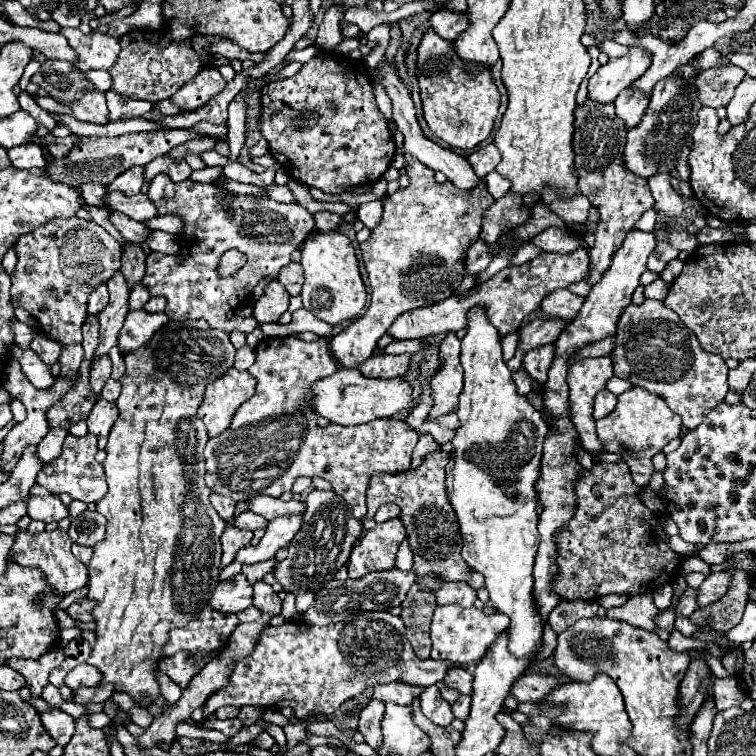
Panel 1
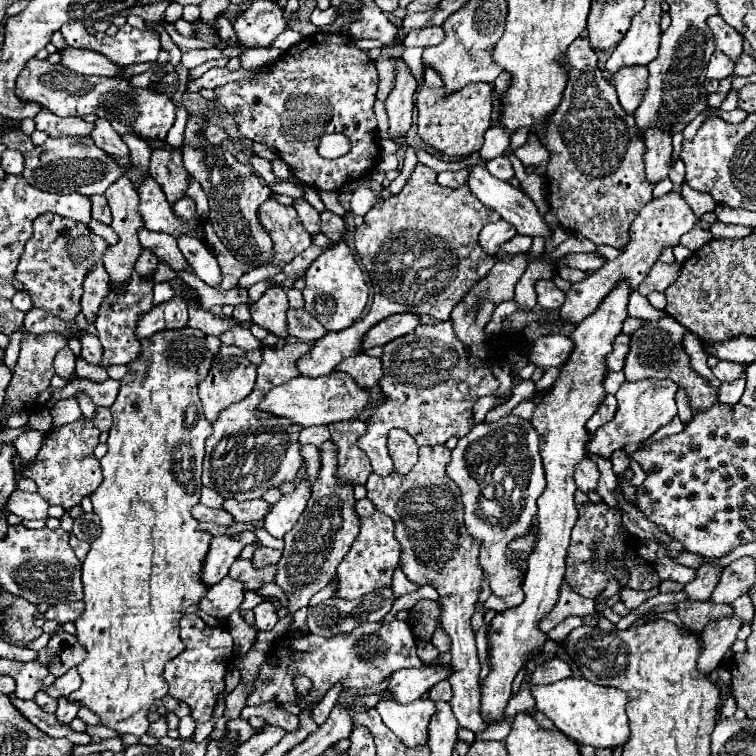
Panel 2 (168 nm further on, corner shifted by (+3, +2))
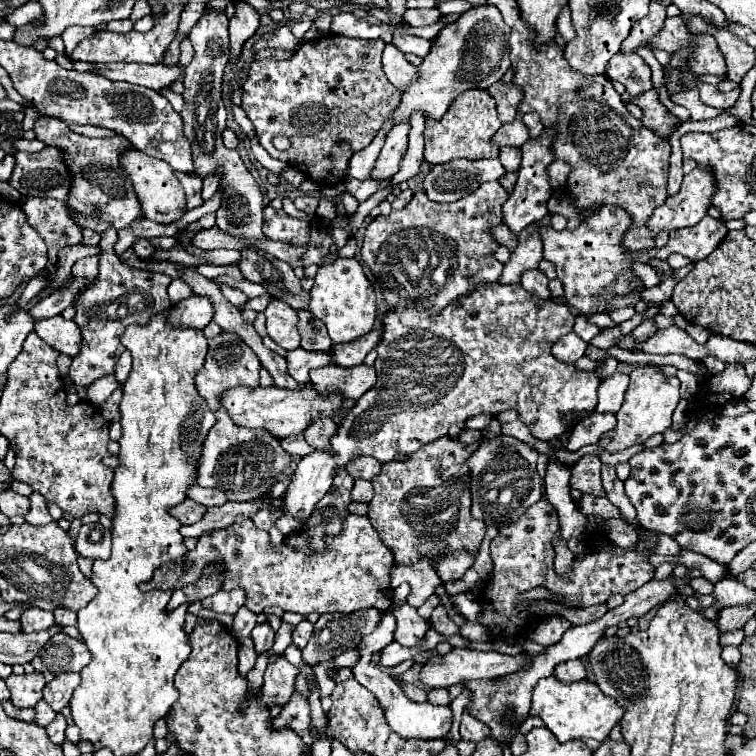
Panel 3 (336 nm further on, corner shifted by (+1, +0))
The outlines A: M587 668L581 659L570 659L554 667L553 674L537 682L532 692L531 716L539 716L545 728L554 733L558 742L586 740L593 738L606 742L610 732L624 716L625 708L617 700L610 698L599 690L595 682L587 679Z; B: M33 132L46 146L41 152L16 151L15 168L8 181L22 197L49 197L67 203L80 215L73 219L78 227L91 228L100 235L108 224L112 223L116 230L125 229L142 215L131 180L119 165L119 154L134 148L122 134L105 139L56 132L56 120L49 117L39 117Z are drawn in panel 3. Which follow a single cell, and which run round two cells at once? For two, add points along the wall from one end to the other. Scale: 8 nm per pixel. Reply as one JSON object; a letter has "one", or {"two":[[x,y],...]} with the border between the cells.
{"A":{"two":[[551,676],[563,682],[586,679]]},"B":{"two":[[46,146],[54,145],[65,154],[65,163],[72,173],[68,202]]}}

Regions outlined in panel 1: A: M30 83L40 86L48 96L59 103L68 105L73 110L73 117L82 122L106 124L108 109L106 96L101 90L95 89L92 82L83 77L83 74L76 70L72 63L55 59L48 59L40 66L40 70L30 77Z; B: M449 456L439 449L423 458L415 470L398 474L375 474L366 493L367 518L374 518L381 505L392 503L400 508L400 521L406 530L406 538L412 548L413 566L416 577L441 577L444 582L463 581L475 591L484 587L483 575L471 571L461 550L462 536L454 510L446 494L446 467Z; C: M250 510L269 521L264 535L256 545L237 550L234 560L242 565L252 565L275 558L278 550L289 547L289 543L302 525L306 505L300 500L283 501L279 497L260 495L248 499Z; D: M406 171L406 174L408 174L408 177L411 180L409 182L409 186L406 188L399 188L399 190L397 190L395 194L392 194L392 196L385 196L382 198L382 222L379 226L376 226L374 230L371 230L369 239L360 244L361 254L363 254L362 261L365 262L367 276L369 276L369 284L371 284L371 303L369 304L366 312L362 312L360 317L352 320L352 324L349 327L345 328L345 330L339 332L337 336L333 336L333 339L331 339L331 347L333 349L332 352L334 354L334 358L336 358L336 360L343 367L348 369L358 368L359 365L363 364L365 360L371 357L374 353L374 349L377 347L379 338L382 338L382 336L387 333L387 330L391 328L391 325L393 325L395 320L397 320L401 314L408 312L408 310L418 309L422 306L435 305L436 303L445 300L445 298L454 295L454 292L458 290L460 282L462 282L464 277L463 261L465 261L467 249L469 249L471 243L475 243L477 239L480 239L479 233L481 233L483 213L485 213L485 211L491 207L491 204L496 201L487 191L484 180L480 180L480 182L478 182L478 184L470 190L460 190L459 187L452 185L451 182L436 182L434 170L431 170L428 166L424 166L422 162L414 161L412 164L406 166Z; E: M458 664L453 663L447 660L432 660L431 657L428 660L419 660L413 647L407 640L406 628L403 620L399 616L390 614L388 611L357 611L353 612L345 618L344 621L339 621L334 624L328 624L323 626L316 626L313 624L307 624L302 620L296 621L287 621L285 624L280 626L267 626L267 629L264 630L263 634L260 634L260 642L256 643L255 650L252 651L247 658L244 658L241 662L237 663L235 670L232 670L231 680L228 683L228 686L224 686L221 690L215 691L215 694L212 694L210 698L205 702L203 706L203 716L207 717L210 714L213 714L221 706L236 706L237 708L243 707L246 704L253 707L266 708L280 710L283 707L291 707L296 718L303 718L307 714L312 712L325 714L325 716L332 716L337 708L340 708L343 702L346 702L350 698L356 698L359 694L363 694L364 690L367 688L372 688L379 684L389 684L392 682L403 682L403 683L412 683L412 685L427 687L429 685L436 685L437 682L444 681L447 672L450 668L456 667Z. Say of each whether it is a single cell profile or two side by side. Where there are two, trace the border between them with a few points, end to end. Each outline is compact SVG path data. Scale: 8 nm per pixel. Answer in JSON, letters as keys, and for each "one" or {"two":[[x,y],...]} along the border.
{"A":{"two":[[94,89],[84,88],[69,105]]},"B":"one","C":{"two":[[301,515],[290,513],[278,515],[270,520]]},"D":"one","E":"one"}

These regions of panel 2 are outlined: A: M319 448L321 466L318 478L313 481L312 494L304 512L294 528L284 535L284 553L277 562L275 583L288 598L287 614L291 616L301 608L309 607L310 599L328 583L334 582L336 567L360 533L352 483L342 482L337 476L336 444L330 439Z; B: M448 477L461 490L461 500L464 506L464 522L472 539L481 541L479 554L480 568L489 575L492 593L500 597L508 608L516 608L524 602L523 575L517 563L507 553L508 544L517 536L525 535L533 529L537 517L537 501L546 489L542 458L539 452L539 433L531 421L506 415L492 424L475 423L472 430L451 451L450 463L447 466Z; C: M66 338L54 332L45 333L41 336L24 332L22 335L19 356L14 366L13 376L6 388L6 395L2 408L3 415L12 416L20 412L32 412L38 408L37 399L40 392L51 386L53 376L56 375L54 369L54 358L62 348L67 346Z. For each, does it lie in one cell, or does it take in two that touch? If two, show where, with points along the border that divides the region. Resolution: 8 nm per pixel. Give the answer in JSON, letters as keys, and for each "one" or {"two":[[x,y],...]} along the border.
{"A":"one","B":"one","C":"one"}

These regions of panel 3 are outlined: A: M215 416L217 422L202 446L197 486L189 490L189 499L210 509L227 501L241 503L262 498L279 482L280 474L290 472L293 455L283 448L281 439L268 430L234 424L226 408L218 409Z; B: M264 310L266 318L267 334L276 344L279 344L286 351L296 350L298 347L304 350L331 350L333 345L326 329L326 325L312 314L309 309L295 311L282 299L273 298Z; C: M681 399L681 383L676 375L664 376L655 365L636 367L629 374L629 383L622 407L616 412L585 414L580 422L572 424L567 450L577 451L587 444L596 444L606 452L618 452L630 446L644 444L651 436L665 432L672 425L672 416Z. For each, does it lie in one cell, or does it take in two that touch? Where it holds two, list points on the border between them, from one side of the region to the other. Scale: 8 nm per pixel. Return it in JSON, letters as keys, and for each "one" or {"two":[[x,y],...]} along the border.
{"A":{"two":[[197,485],[217,487],[226,496],[227,500]]},"B":{"two":[[298,311],[296,327],[300,336],[301,346]]},"C":{"two":[[616,415],[615,425],[606,431],[597,442]]}}

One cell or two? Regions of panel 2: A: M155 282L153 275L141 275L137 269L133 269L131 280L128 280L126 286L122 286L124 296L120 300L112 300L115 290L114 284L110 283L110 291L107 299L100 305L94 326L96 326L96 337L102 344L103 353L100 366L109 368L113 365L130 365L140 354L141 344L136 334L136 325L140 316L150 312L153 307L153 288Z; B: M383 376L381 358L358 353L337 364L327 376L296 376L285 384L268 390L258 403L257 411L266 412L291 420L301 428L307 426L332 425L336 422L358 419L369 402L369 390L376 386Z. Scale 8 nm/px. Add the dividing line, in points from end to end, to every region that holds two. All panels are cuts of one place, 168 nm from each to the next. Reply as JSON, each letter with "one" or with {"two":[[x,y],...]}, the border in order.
{"A":"one","B":{"two":[[333,371],[344,371],[358,385],[367,389]]}}

